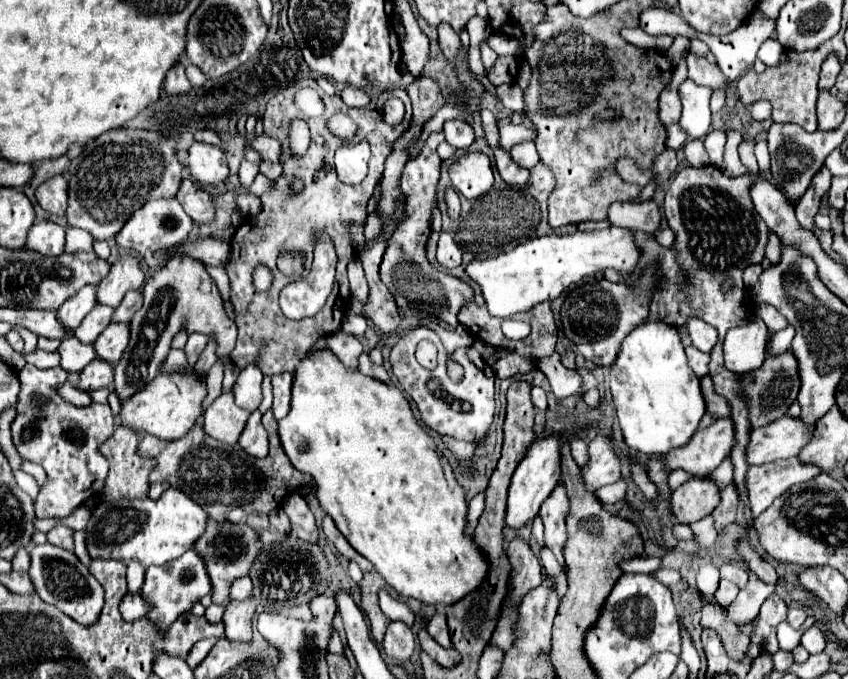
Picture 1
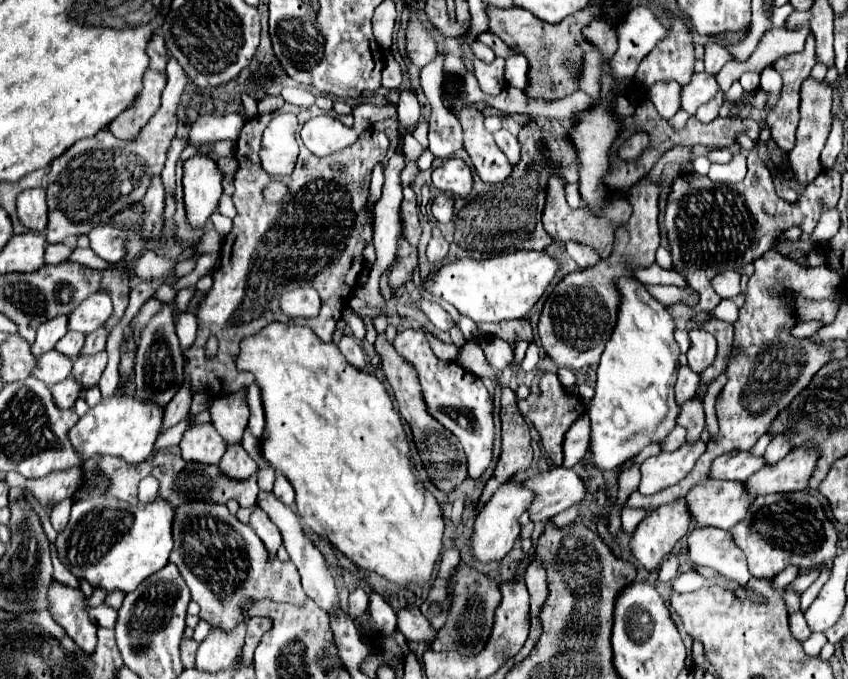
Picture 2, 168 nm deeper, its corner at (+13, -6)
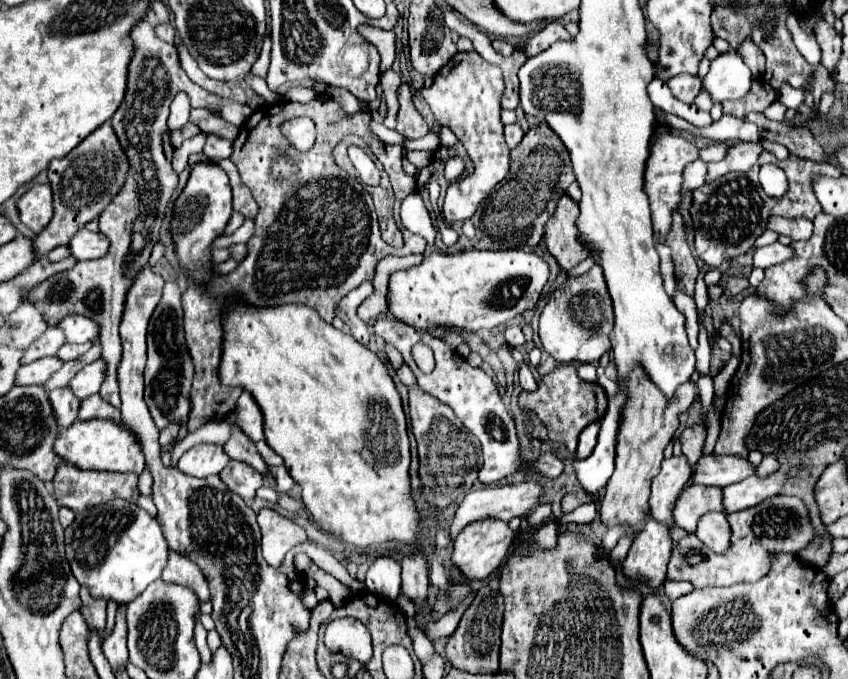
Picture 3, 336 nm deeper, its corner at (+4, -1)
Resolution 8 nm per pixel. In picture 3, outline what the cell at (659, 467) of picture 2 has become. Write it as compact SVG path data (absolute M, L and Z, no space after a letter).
M672 456L662 462L662 470L652 480L652 494L650 494L650 510L652 518L672 526L672 504L678 498L682 486L690 478L692 468L686 456Z

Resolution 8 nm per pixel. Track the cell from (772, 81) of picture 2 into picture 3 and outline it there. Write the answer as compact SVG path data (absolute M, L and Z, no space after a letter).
M784 82L782 86L780 86L780 90L778 90L778 98L776 98L776 102L780 102L780 104L784 104L786 108L796 108L796 106L800 106L800 102L804 100L804 92L802 90L794 90L788 82Z

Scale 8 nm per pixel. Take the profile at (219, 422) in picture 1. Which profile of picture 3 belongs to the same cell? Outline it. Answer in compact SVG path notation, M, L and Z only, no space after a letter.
M196 444L178 462L178 470L196 478L206 478L210 474L220 474L228 464L228 454L220 444Z

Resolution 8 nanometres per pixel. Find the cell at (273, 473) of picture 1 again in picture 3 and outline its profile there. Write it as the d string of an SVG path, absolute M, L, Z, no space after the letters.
M64 462L54 476L54 496L62 506L68 506L76 512L96 506L96 502L106 502L112 498L134 498L138 496L138 476L134 472L102 472L102 470L82 470Z

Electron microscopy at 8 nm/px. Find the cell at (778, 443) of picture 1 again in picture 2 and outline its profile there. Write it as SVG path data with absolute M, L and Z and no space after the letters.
M731 451L711 463L709 479L727 479L743 483L761 467L765 467L765 461L761 457L753 457L749 451Z

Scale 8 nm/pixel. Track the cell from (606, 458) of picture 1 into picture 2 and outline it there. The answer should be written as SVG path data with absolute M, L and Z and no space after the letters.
M565 467L531 475L523 481L523 487L531 489L535 495L531 507L527 509L533 523L549 521L555 513L565 511L585 497L585 485L581 477L575 475L573 469Z

